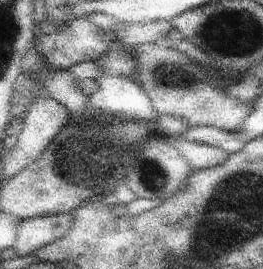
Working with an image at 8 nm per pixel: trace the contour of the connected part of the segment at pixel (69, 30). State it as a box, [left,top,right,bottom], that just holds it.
[37,19,116,70]

